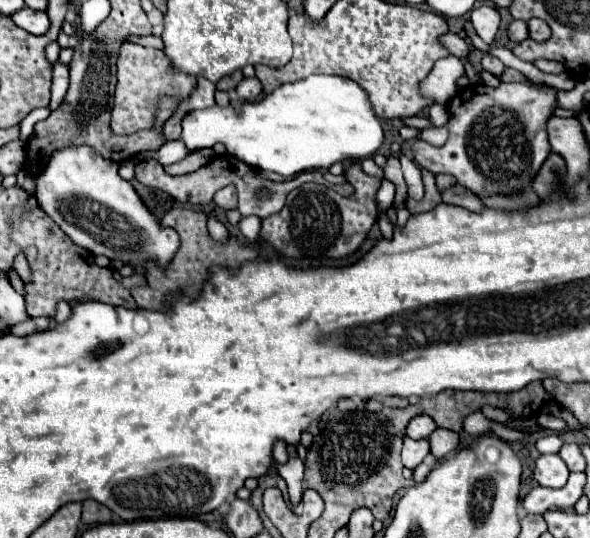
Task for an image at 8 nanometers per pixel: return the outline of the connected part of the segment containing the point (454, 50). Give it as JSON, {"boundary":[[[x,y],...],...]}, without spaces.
{"boundary":[[[448,31],[446,35],[440,37],[440,41],[442,41],[442,47],[448,49],[448,53],[452,53],[452,55],[456,55],[456,57],[460,57],[460,59],[468,57],[468,53],[470,53],[468,43],[466,43],[462,37],[458,37],[456,33],[450,33],[450,31]]]}

